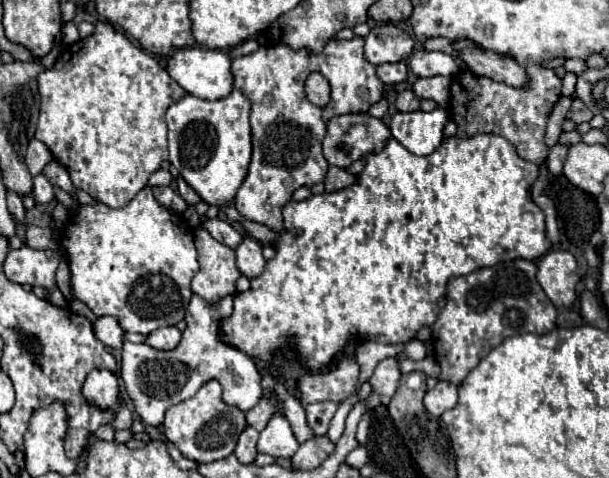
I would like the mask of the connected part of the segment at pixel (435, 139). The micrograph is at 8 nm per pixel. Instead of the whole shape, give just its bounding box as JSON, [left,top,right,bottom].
[390,108,448,156]

